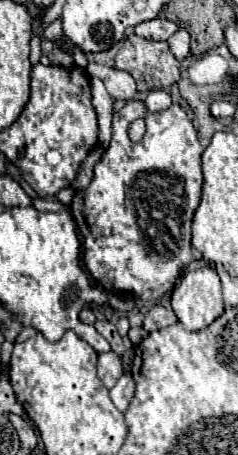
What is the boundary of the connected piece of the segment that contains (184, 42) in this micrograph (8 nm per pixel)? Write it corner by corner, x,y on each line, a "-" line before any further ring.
180,28
172,38
168,38
168,46
178,60
188,58
190,56
190,34
184,28

